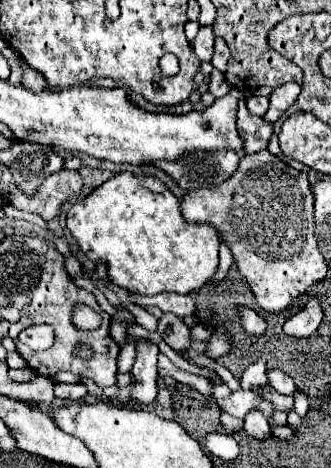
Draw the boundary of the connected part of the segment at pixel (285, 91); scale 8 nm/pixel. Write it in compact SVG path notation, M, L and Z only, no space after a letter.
M285 83L285 85L277 87L277 89L271 93L271 97L269 97L271 107L269 107L269 111L265 113L265 121L275 123L275 121L281 117L281 113L287 111L287 107L291 107L291 105L295 103L299 91L301 91L301 89L299 89L297 83Z

